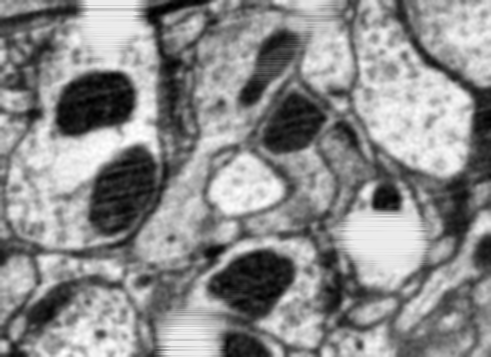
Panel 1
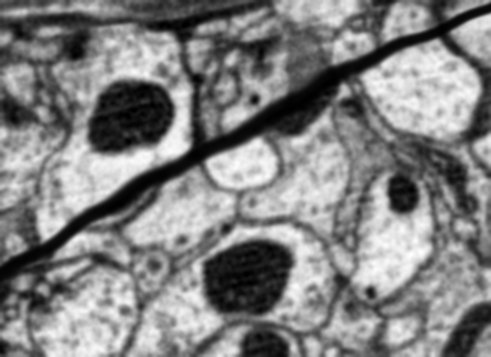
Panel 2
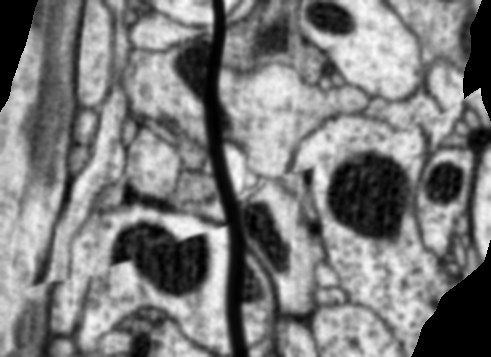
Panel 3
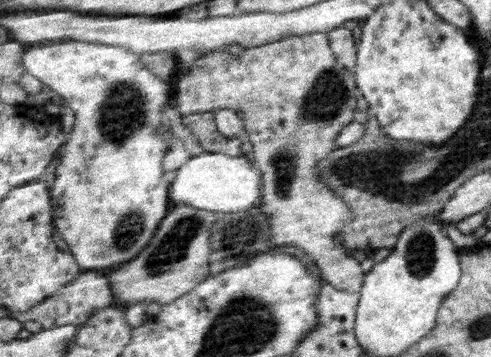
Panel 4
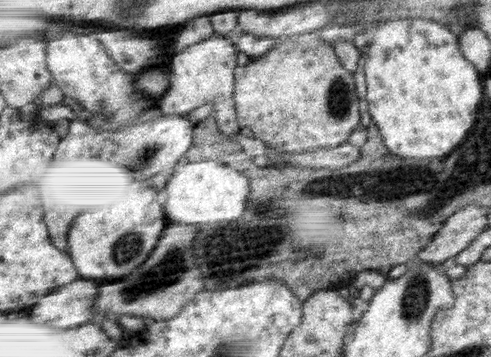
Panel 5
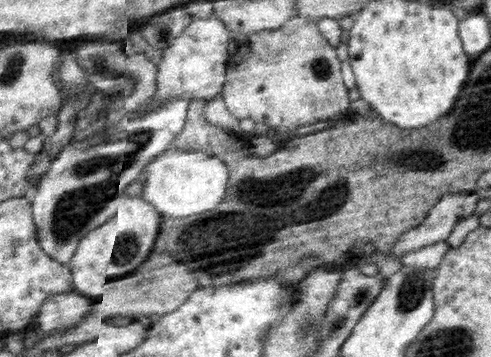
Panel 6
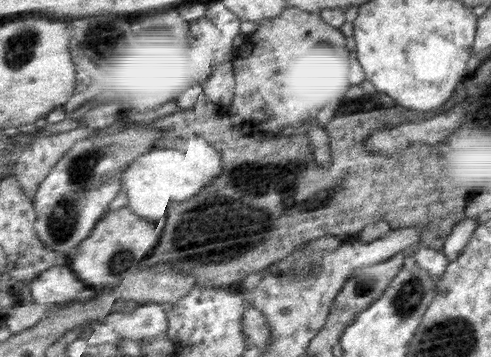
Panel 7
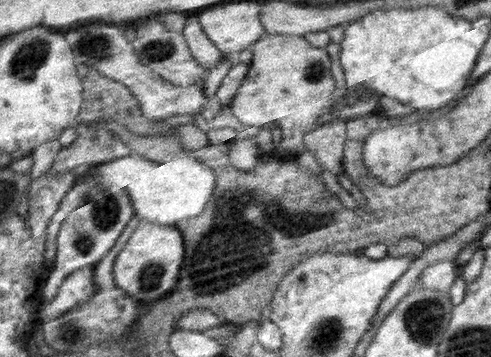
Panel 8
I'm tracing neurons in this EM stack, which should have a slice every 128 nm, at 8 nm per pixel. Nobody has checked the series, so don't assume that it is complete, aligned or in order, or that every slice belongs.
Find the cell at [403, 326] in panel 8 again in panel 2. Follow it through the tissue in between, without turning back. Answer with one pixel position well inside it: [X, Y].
[396, 229]

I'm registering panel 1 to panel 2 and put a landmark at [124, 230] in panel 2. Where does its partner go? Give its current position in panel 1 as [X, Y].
[115, 254]

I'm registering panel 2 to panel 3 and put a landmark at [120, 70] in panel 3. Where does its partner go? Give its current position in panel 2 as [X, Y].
[304, 33]

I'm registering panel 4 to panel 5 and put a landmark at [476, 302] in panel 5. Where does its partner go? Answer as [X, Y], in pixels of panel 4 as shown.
[478, 276]

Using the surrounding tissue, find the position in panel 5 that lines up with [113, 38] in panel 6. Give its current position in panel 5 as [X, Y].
[130, 24]

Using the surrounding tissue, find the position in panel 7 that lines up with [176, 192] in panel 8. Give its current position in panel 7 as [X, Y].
[151, 187]

